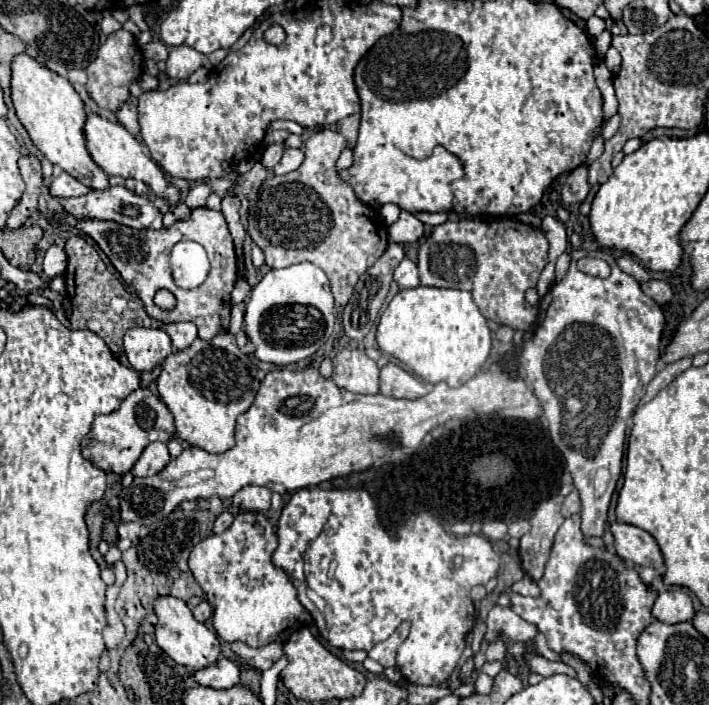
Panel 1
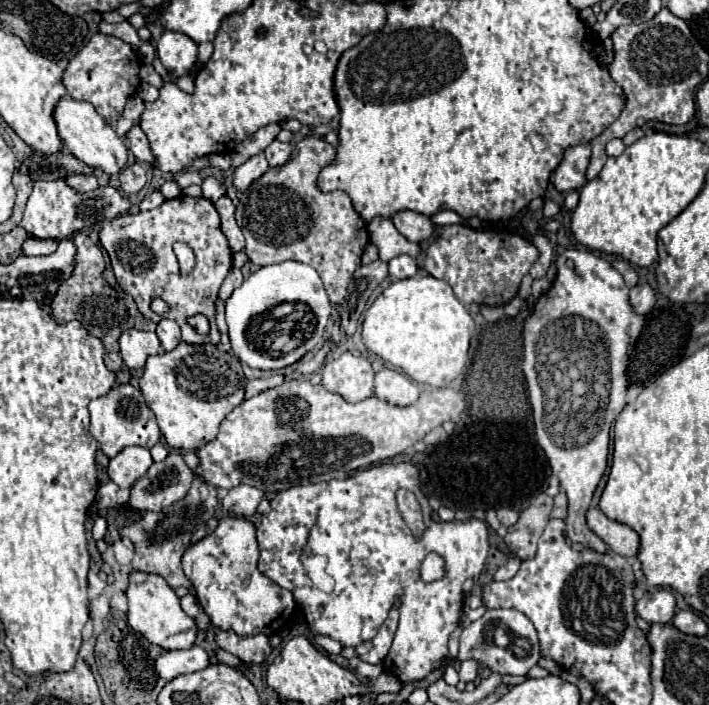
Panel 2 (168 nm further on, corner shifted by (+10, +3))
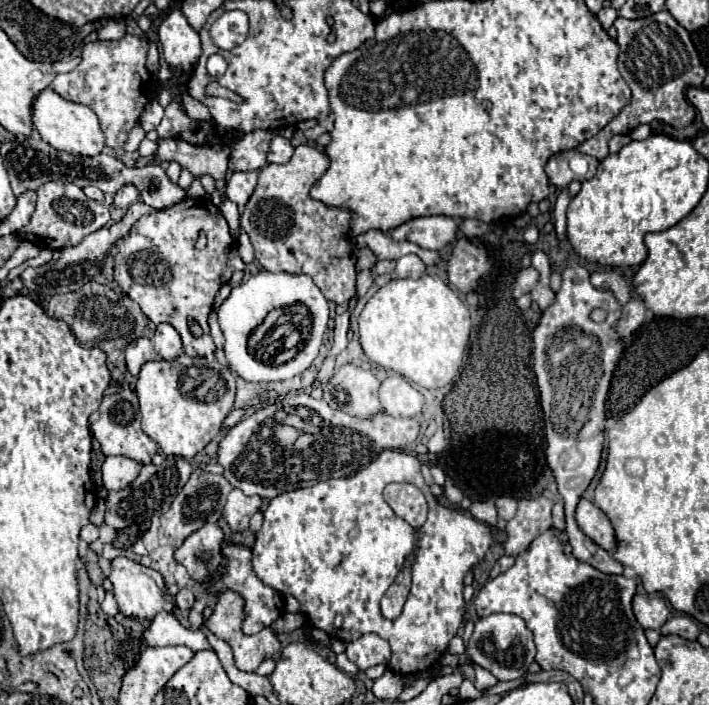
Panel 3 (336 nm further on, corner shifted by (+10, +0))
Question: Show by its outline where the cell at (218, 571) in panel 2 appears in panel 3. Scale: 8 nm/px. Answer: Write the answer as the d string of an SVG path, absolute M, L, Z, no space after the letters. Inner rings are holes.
M222 543L222 555L226 557L226 573L218 573L216 577L212 577L208 591L212 595L216 595L216 597L220 593L224 593L224 591L236 591L236 593L242 595L242 599L244 599L244 623L242 623L242 631L246 635L254 635L260 629L270 627L272 621L276 621L280 617L280 613L284 611L284 601L282 601L282 595L276 589L264 585L256 577L256 573L252 571L252 565L250 565L252 549L246 547L246 545Z

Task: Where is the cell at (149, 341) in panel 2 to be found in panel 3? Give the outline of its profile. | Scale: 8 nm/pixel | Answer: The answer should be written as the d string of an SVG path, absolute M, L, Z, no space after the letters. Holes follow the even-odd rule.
M140 337L136 341L132 341L126 349L126 365L128 365L128 371L136 377L140 373L140 367L146 363L146 361L152 361L156 359L158 353L154 349L154 343L146 337Z

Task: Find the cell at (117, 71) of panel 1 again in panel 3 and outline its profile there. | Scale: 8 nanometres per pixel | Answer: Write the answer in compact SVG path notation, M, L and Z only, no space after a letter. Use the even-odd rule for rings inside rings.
M124 35L118 41L90 41L84 45L80 65L70 73L60 73L52 89L68 101L88 105L100 119L106 145L116 149L126 141L128 131L138 123L140 111L150 101L150 73L146 69L146 39Z

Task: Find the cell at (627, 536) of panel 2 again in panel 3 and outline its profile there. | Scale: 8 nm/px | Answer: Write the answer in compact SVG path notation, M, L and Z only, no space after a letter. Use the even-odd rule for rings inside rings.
M580 499L578 507L576 507L576 521L578 527L602 549L614 553L614 549L618 547L618 537L614 533L614 527L610 525L608 517L604 511L600 511L592 501L588 499Z

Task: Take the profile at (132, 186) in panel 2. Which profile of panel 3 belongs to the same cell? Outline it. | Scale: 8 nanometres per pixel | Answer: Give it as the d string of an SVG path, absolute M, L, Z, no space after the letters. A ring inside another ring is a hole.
M124 185L116 195L114 195L114 205L116 207L130 207L132 203L138 201L138 189L134 185Z

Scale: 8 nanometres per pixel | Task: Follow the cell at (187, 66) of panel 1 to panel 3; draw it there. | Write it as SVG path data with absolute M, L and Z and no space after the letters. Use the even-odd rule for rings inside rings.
M176 9L160 25L158 37L162 43L162 57L170 67L180 71L194 71L200 57L200 37L188 25L186 17Z

